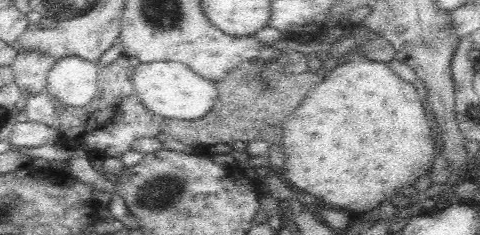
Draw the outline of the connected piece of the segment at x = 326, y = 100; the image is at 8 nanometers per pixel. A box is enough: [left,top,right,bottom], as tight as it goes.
[276,54,440,212]

